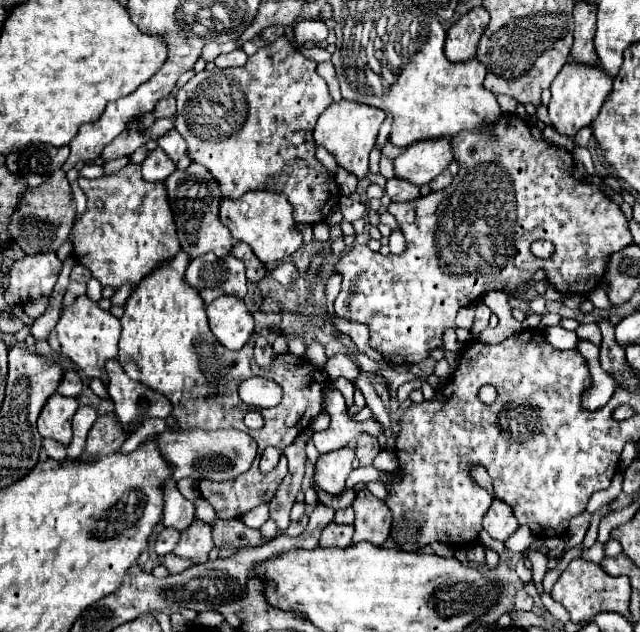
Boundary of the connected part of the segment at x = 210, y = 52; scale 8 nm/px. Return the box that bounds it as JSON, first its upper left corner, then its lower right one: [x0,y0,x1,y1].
[201,41,237,63]

